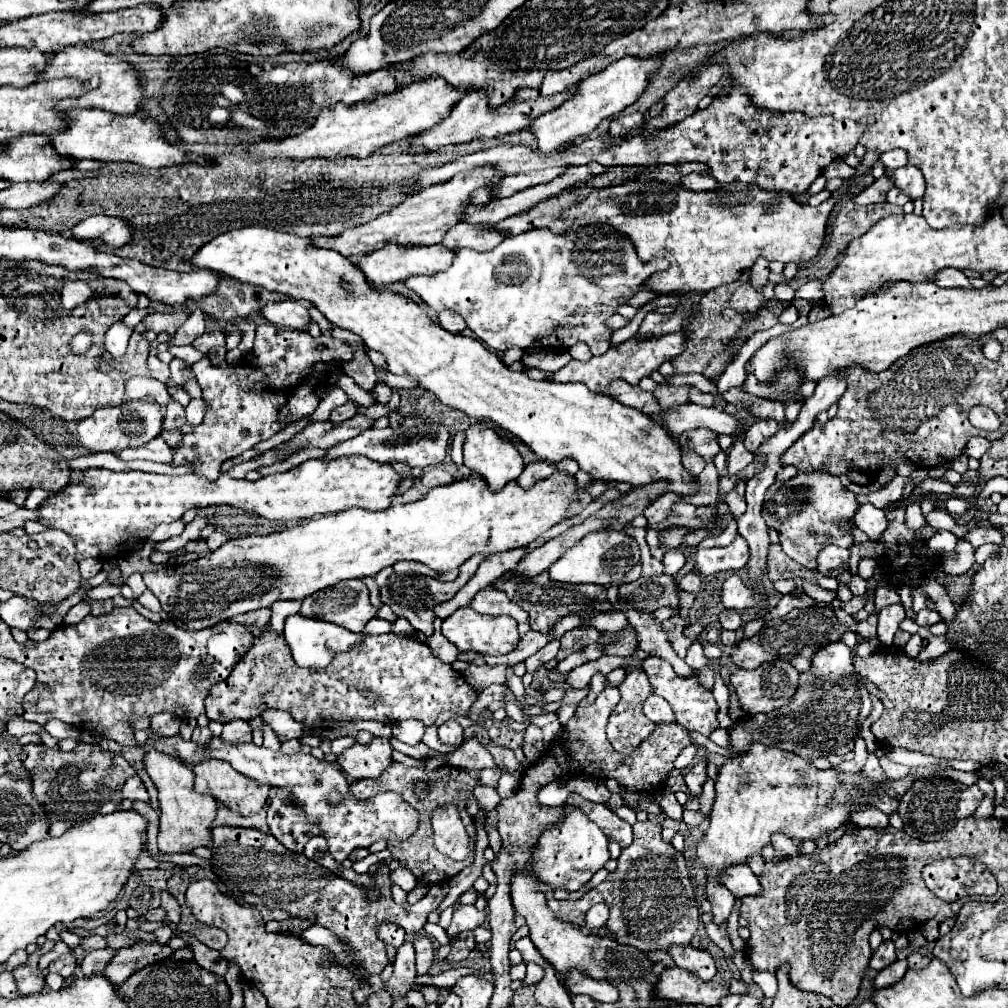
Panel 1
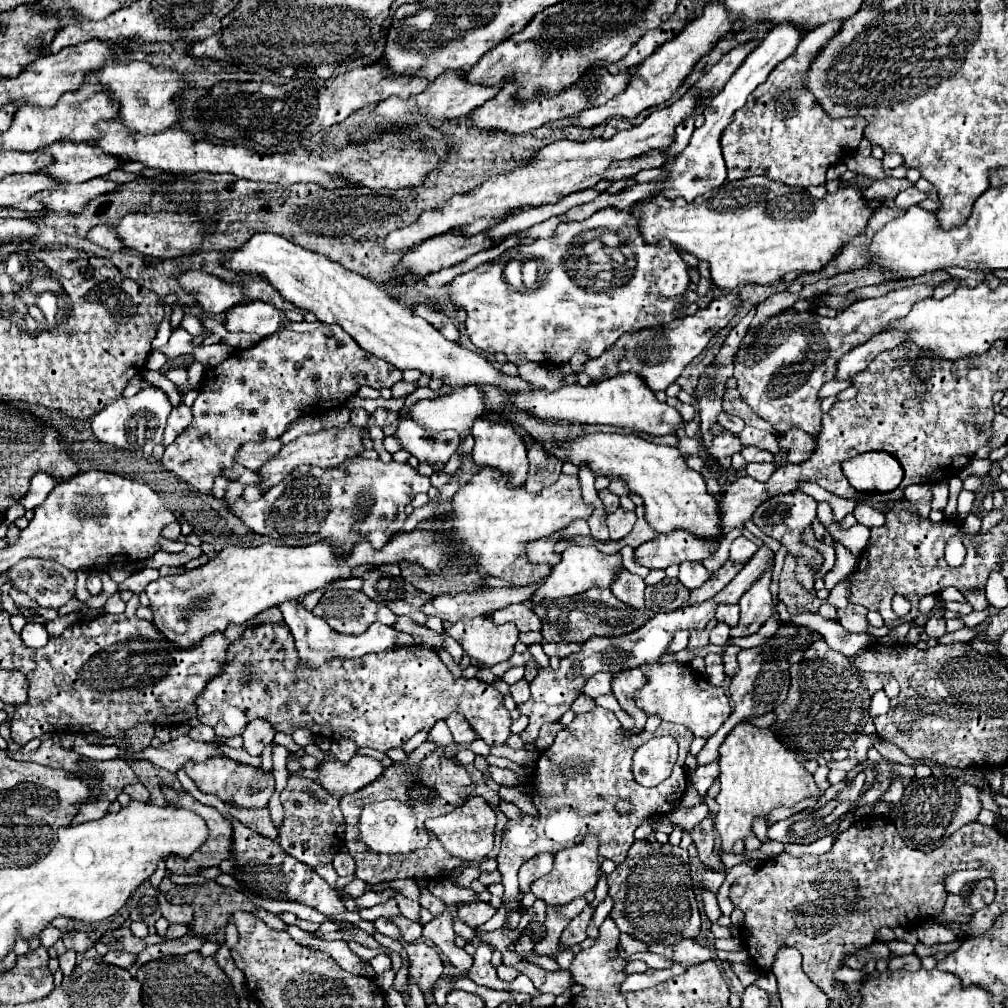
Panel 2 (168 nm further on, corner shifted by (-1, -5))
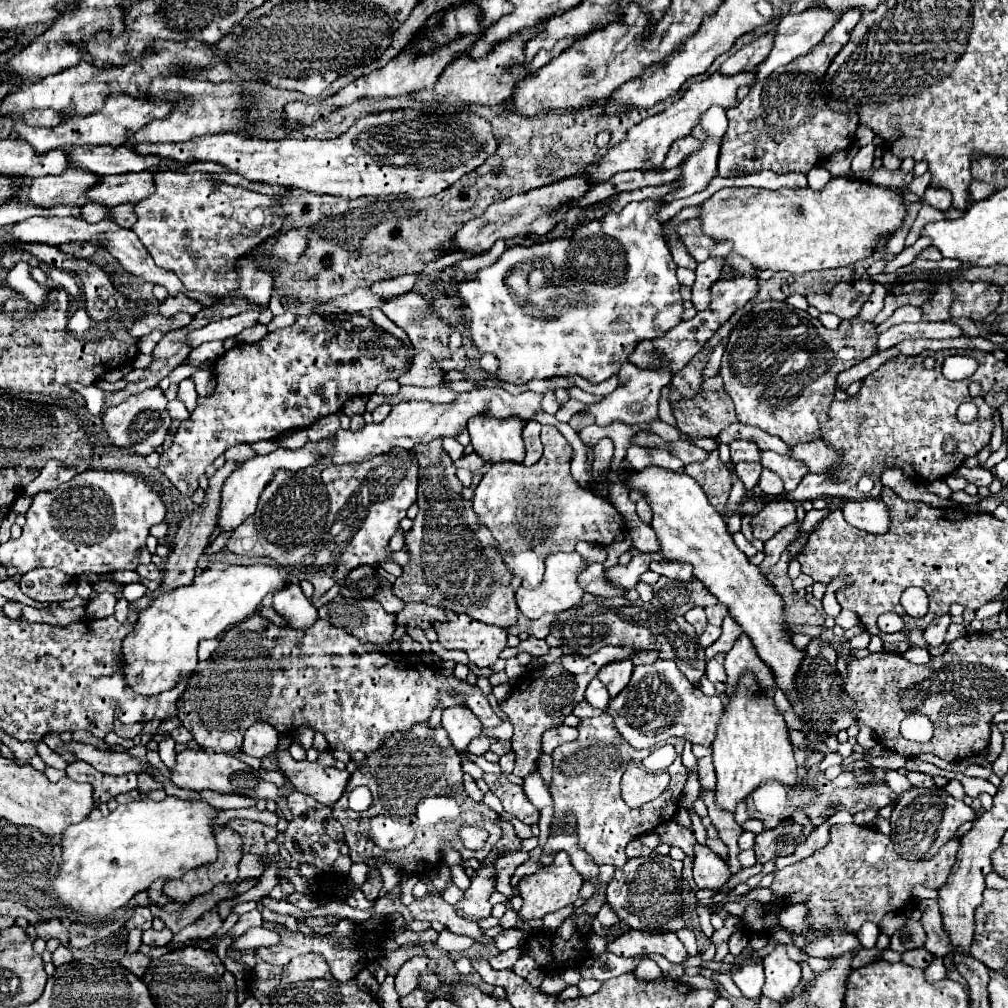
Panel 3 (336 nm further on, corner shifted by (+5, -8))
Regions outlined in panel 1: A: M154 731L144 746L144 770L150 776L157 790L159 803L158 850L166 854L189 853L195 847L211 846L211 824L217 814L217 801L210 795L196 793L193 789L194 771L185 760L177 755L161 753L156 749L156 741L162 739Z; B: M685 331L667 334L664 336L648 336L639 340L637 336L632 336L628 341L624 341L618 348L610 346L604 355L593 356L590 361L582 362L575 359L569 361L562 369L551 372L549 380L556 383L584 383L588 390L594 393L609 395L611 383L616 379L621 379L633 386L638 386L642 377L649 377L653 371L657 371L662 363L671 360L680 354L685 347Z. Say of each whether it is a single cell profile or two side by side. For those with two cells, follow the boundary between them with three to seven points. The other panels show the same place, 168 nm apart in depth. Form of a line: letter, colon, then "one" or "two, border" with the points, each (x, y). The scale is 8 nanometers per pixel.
A: one
B: one

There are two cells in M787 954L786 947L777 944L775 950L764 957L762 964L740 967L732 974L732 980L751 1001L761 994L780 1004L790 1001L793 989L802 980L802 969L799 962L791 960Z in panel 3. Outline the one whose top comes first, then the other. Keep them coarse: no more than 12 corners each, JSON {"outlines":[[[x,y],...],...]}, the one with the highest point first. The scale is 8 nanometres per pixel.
{"outlines":[[[777,944],[765,956],[762,995],[780,1004],[793,998],[801,965]],[[762,964],[740,967],[732,980],[743,996],[755,1001],[762,994]]]}

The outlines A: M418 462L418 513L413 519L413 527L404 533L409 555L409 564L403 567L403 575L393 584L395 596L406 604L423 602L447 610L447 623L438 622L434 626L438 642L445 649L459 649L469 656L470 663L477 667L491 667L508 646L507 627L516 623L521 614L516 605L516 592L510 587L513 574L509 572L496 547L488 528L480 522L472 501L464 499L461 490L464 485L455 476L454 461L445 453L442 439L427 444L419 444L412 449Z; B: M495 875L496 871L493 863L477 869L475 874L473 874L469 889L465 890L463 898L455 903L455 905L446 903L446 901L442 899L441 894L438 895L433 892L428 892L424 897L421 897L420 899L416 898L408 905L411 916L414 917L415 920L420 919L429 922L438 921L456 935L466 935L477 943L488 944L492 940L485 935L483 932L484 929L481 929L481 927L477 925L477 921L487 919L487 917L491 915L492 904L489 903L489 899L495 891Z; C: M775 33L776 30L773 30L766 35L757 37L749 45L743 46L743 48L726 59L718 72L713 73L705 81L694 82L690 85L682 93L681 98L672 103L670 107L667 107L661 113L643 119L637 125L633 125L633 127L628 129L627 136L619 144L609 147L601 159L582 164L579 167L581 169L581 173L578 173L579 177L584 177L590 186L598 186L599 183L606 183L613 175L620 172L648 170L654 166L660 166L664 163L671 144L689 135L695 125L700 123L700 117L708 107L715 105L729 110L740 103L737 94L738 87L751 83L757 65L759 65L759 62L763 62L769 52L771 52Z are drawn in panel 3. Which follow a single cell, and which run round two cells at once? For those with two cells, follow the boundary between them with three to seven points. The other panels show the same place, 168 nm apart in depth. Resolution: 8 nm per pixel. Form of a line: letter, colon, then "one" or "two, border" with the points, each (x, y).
A: two, border (447, 611), (468, 614), (476, 620), (500, 626), (505, 630)
B: two, border (454, 905), (453, 908), (460, 915), (476, 922)
C: two, border (753, 70), (742, 70), (734, 75), (723, 75), (718, 72)

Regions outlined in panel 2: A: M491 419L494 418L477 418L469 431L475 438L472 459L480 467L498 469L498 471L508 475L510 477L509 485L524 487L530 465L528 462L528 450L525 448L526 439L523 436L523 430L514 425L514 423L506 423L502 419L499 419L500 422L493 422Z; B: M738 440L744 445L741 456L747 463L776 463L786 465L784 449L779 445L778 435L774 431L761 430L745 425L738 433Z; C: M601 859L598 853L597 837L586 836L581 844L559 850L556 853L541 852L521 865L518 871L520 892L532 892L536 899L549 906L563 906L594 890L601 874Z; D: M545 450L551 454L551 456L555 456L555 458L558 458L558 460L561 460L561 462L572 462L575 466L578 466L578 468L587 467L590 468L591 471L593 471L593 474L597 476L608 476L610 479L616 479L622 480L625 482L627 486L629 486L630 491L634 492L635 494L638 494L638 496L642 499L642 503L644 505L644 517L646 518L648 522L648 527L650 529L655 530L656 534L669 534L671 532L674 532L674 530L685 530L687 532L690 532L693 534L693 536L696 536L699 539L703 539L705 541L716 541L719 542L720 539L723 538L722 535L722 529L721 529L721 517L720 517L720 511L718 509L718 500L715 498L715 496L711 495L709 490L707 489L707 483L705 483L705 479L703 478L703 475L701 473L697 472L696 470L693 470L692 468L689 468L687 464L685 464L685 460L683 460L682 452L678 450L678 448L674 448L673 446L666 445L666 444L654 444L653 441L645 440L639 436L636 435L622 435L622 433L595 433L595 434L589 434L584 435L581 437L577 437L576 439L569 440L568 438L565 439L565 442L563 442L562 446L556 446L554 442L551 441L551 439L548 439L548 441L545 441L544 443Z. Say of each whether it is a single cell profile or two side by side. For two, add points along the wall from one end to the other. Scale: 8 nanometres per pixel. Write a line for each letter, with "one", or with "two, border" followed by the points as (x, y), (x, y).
A: one
B: two, border (744, 447), (752, 445), (766, 449), (772, 455), (774, 461)
C: two, border (554, 853), (551, 869), (535, 879), (530, 884), (530, 890)
D: one

